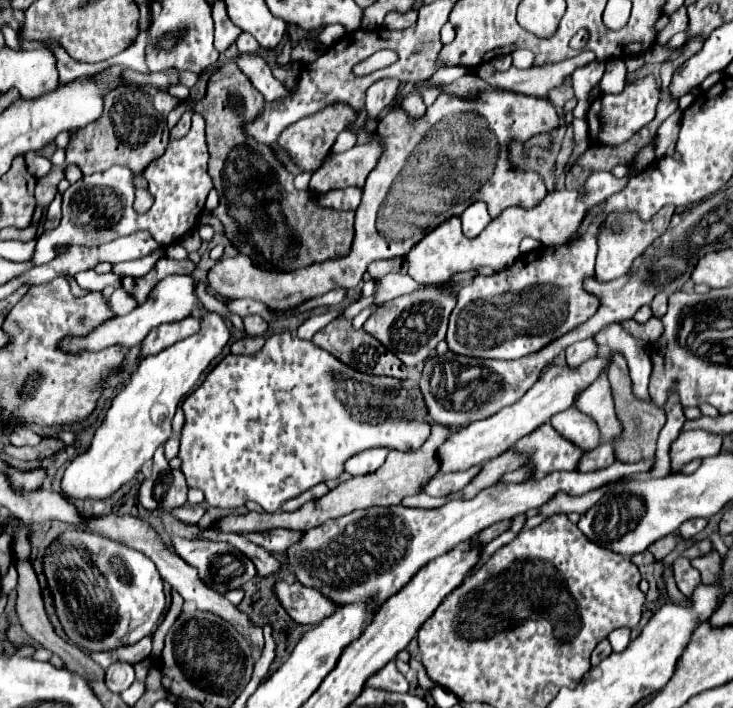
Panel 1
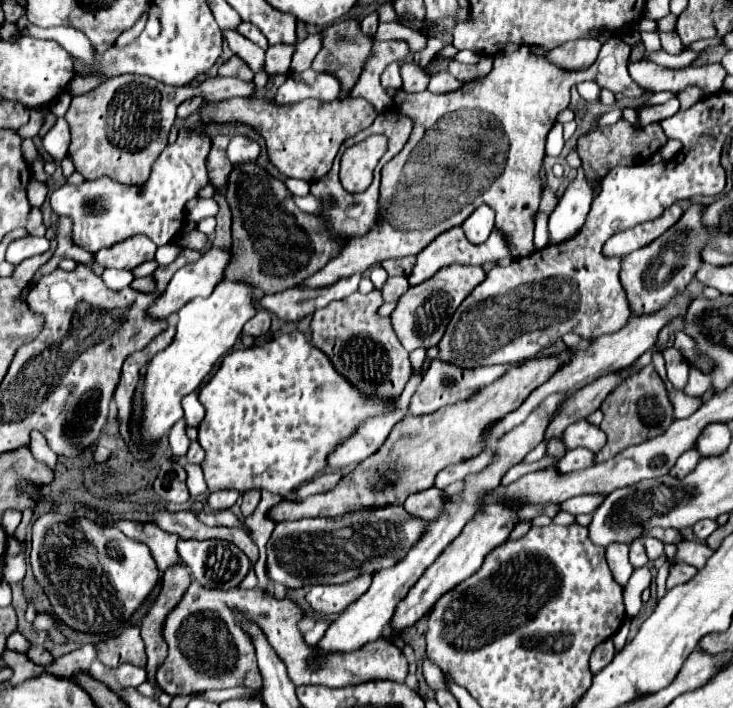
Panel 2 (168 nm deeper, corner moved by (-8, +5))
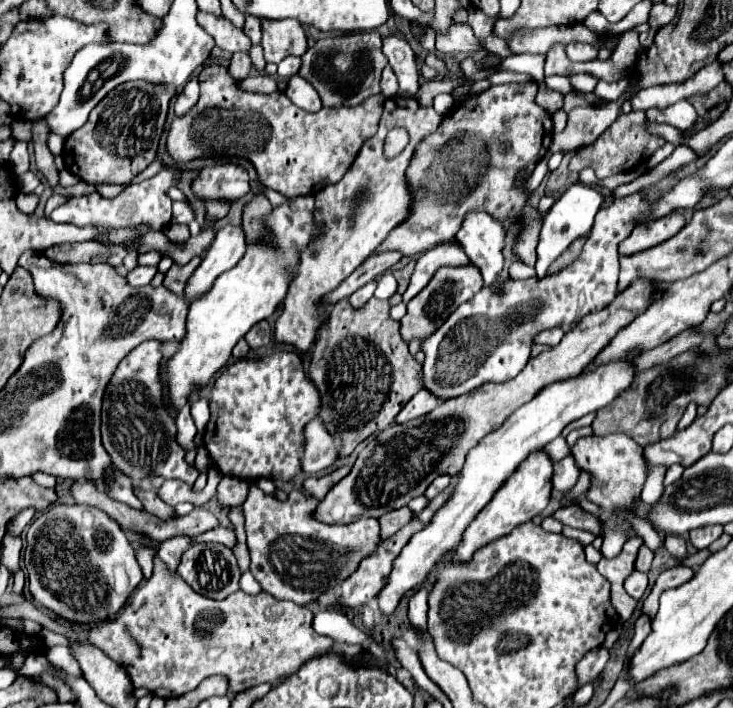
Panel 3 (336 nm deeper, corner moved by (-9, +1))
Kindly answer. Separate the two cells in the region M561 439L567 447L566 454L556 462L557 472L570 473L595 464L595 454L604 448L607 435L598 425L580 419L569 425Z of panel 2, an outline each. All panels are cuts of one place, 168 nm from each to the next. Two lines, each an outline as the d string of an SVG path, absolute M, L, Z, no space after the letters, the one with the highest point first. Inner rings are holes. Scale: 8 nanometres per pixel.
M580 419L569 425L561 439L567 450L586 448L595 454L604 448L607 443L607 435L598 425L592 425L586 419Z
M586 448L567 450L564 457L556 462L557 472L570 473L591 467L595 464L595 453Z

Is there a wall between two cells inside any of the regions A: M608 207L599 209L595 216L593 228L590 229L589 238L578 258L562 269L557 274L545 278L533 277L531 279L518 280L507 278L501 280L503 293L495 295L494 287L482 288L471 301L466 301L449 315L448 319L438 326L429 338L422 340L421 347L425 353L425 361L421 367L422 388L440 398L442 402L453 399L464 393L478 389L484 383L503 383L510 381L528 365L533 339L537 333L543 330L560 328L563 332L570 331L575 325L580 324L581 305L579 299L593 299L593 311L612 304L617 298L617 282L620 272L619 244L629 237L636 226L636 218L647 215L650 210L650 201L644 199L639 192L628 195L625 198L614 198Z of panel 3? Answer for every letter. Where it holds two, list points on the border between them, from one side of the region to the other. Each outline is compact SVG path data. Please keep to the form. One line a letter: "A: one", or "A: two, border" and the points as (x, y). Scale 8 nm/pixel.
A: one

